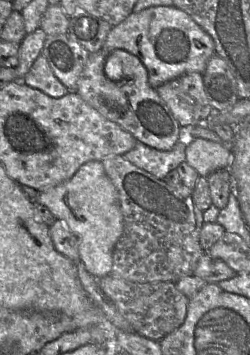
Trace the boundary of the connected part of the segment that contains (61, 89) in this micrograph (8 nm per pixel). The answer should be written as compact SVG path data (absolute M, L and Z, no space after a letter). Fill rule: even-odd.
M42 54L37 57L22 81L53 98L60 98L69 93L69 89L54 75Z

